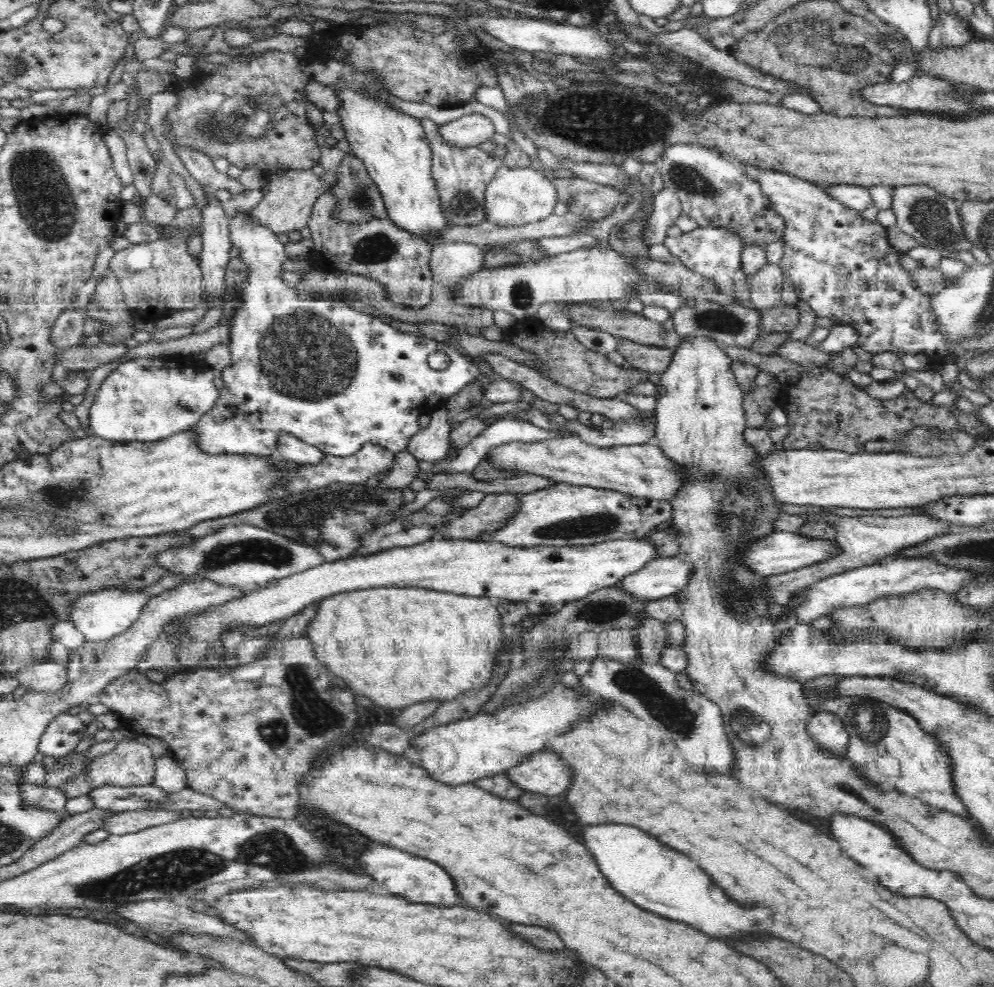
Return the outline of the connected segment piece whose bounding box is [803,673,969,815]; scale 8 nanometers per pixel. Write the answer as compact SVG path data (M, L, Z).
M836 673L816 675L803 685L804 694L815 698L815 703L811 706L815 714L835 714L847 727L850 742L845 752L846 757L854 763L854 769L870 782L882 784L882 787L894 785L900 793L920 794L924 802L948 806L948 810L956 810L956 814L968 814L968 809L953 790L951 762L936 738L929 736L915 718L902 709L876 701L872 697L838 695L836 688L840 680L848 677Z

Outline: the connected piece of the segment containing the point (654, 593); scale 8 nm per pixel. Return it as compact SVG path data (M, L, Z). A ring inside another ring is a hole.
M674 555L652 559L610 587L616 587L633 598L656 601L676 594L690 577L691 562Z

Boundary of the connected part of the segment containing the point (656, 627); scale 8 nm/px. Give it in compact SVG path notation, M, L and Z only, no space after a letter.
M655 618L644 619L638 626L638 648L639 658L648 663L659 663L661 652L666 648L667 634L664 626L666 622Z

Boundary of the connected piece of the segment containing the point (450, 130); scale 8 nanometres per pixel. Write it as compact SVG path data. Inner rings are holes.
M479 113L464 115L456 120L438 125L441 140L453 148L468 149L492 139L495 127L486 116Z

